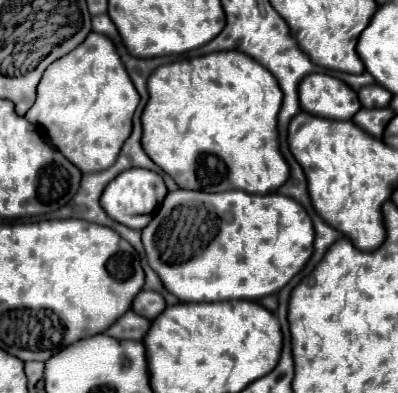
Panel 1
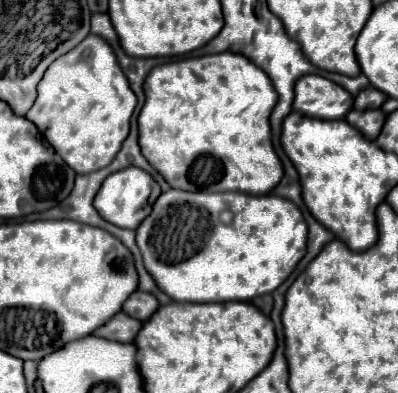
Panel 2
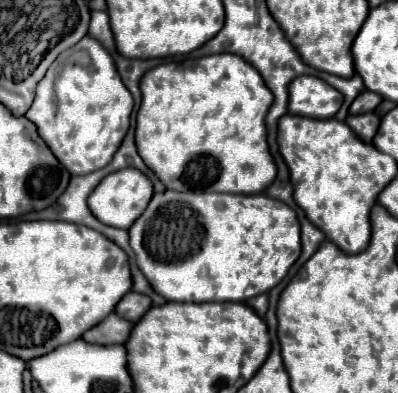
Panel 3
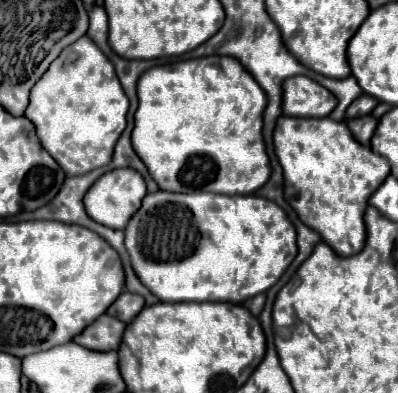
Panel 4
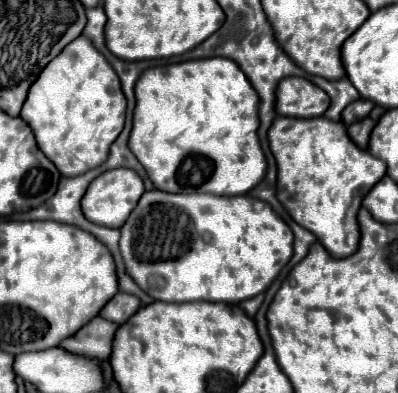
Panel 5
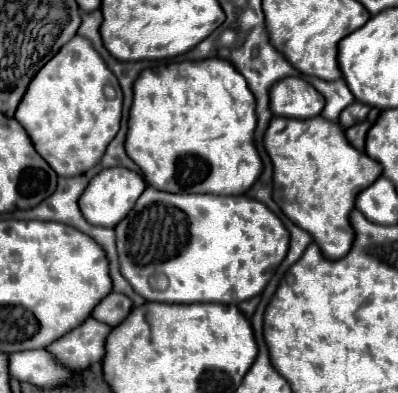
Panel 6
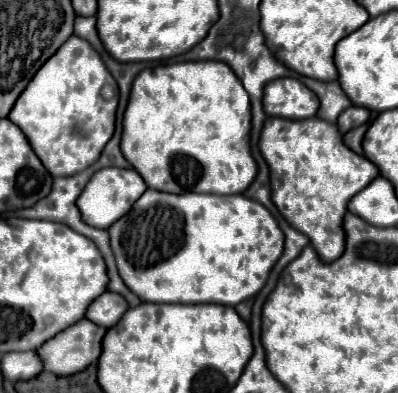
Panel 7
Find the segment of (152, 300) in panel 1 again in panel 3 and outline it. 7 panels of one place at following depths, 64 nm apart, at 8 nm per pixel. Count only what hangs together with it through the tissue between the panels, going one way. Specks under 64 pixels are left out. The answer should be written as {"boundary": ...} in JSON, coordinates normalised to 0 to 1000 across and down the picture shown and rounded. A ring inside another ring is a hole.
{"boundary":[[[322,743],[291,779],[291,799],[302,794],[307,809],[327,814],[327,819],[347,819],[382,779],[382,763],[367,748],[347,748],[347,743]]]}

